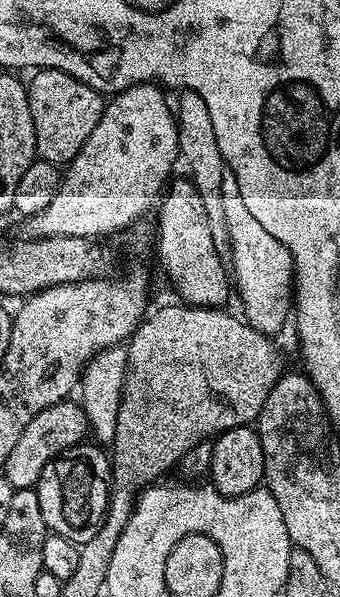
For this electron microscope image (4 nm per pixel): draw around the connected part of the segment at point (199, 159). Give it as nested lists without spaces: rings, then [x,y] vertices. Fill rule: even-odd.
[[[183,89],[176,102],[176,121],[178,123],[178,156],[181,165],[186,165],[185,173],[191,184],[200,192],[200,200],[204,200],[204,212],[208,212],[208,224],[212,228],[212,244],[216,244],[216,252],[223,260],[230,257],[230,241],[228,240],[228,223],[224,217],[224,200],[220,192],[220,184],[224,184],[226,162],[220,156],[220,144],[216,144],[216,132],[212,128],[212,116],[208,113],[208,104],[200,100],[195,90]]]

